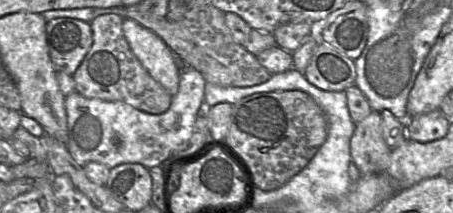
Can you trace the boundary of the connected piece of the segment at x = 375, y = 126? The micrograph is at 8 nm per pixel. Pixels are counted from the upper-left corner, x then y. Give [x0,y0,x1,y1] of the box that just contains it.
[350,112,392,175]

